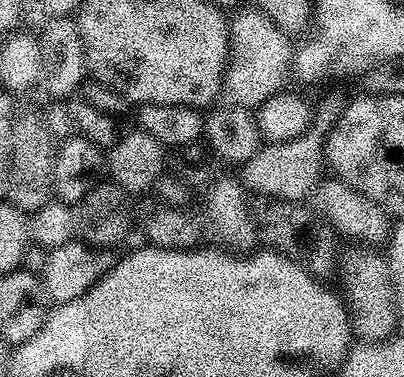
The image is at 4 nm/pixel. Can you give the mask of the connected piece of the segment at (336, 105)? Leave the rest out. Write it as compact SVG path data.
M330 93L324 96L318 103L315 104L310 127L300 137L293 138L292 141L265 144L260 147L256 154L241 166L240 171L242 173L238 175L239 180L246 190L270 197L272 199L278 199L280 201L294 201L290 203L298 203L298 201L304 198L312 189L317 188L319 181L321 180L322 171L325 168L325 151L326 151L326 139L330 135L330 131L335 127L336 121L342 115L342 111L345 107L346 99L338 93Z

